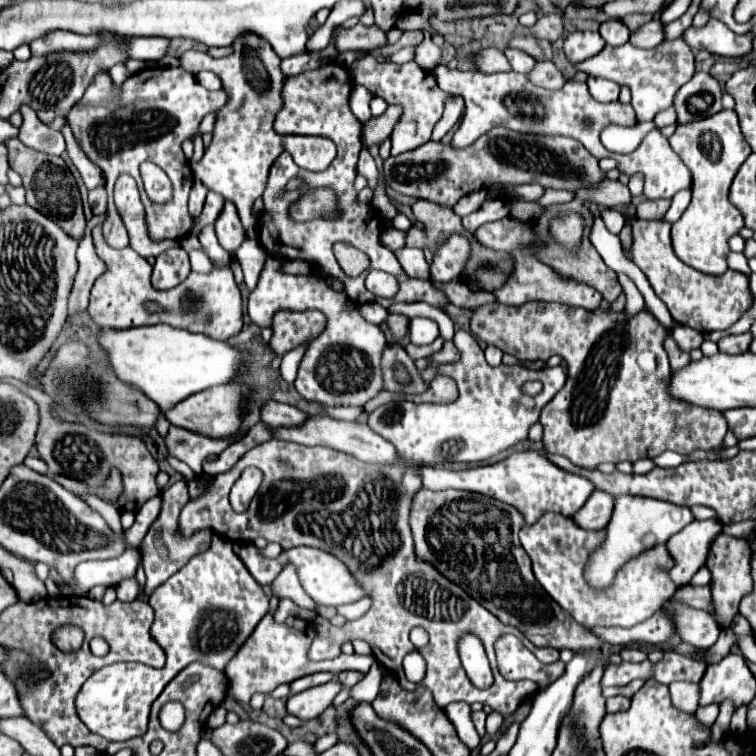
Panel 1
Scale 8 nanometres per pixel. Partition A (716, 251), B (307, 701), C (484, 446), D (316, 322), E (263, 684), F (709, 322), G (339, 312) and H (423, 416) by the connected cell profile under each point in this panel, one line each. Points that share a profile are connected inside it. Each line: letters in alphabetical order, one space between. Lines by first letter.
A
B
C H
D
E
F
G

